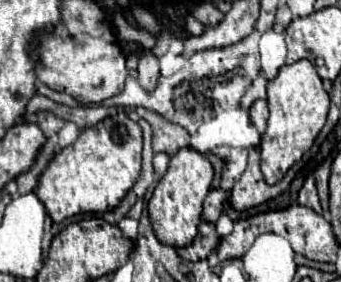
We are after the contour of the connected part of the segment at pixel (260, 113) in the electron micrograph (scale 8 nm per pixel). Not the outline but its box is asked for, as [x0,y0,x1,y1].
[250,99,268,135]

